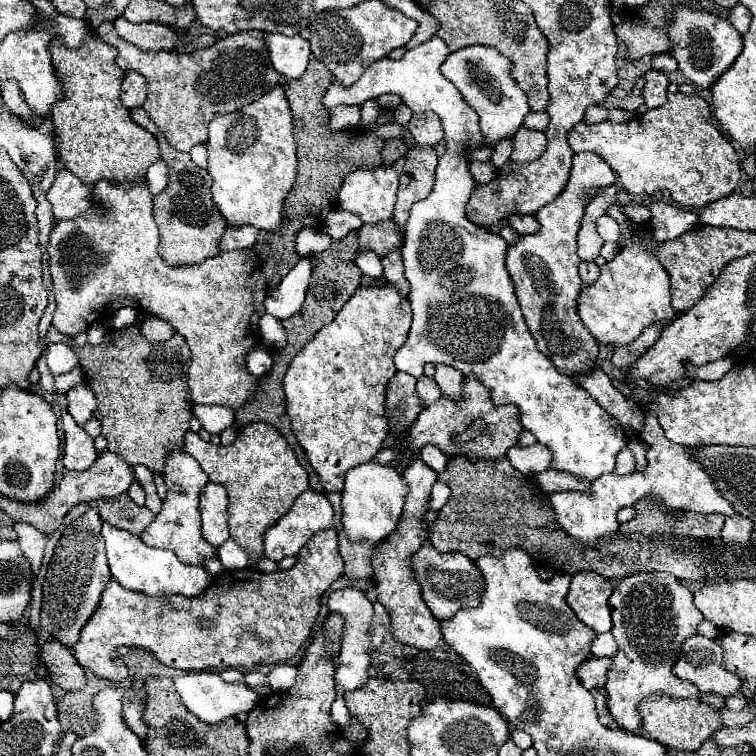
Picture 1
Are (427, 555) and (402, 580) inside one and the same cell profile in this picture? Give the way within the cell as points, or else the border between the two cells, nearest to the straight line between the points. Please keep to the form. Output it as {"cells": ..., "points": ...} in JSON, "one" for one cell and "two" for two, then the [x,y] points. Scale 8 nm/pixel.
{"cells":"two","points":[[428,542],[415,554],[412,554],[411,567],[415,581],[418,582],[420,587],[422,600],[430,609]]}

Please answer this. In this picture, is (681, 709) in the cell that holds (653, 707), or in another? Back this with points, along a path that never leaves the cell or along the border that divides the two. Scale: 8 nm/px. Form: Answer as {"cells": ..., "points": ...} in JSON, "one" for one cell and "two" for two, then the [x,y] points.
{"cells":"one","points":[[667,709]]}

